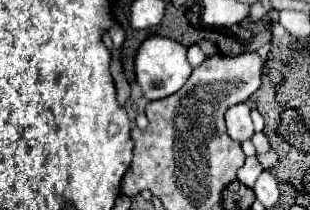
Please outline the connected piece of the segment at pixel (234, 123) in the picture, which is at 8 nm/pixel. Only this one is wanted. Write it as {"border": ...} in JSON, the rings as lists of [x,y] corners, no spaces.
{"border":[[[246,103],[234,105],[226,111],[226,127],[228,135],[236,141],[246,141],[254,135],[252,119],[250,119],[250,107]]]}

